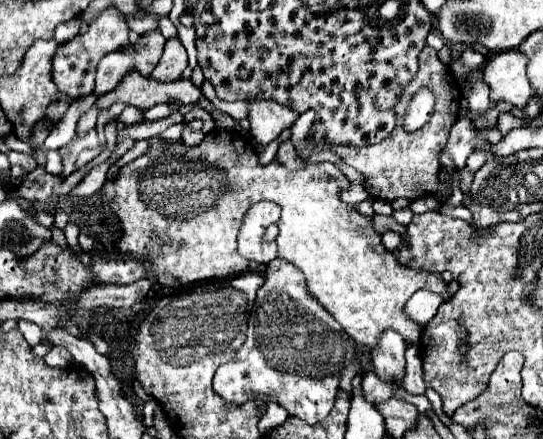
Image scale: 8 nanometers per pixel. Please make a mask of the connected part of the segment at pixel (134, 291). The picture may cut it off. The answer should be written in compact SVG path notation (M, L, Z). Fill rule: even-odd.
M145 278L129 285L109 284L109 286L93 286L79 300L79 308L95 310L95 308L128 308L135 302L147 297L151 288L151 279Z

